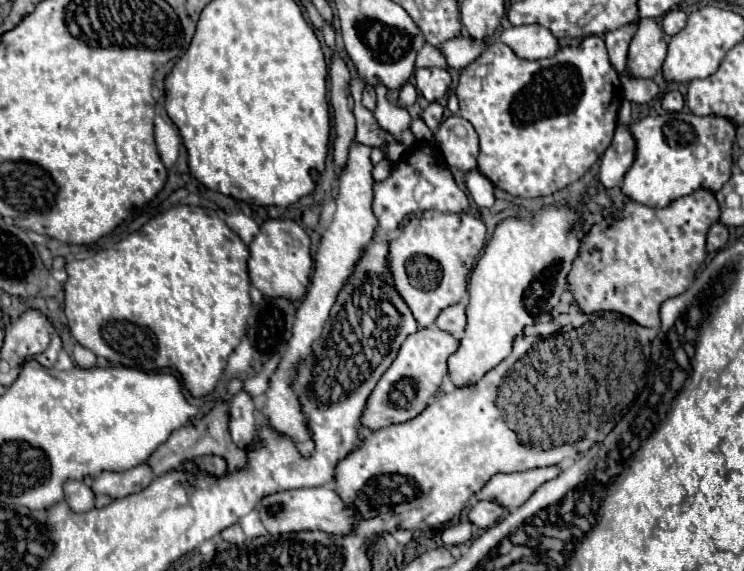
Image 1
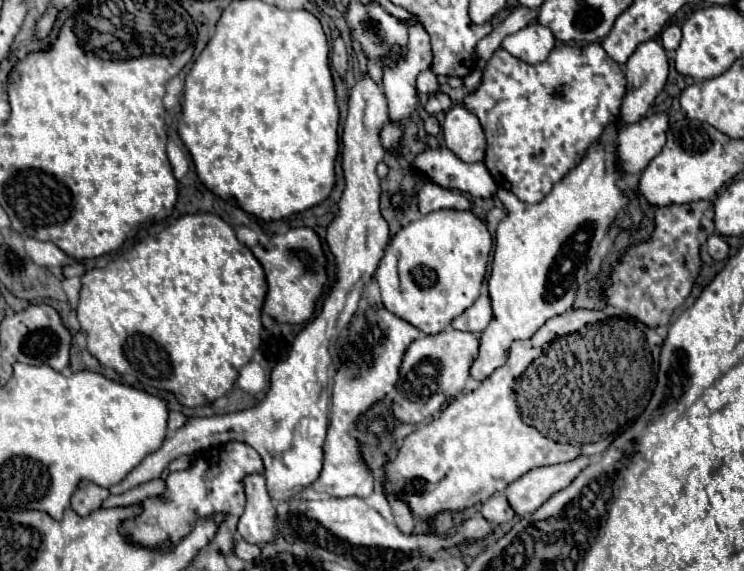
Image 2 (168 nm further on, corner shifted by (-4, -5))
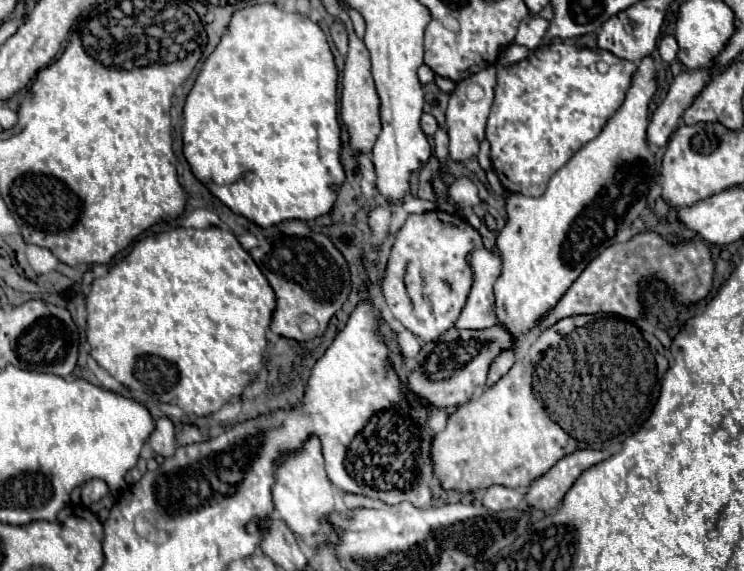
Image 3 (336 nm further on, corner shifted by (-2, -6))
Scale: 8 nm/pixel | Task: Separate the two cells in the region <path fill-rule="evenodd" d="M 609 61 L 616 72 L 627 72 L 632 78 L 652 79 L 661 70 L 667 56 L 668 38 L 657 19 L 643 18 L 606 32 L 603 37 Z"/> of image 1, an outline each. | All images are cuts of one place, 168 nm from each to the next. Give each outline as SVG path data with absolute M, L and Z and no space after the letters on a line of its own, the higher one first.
M639 19L628 47L626 72L632 78L652 79L667 56L668 38L657 19Z
M639 21L624 24L624 26L616 28L616 30L606 32L603 37L609 61L619 74L626 70L628 47L637 30L638 23Z

